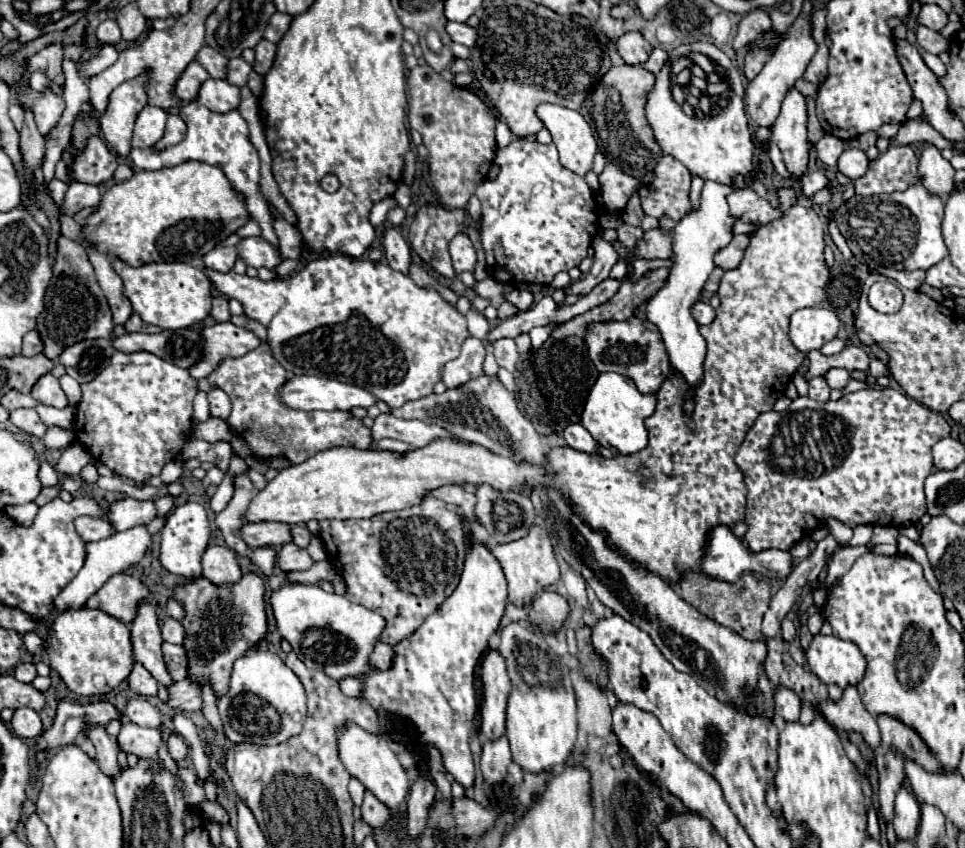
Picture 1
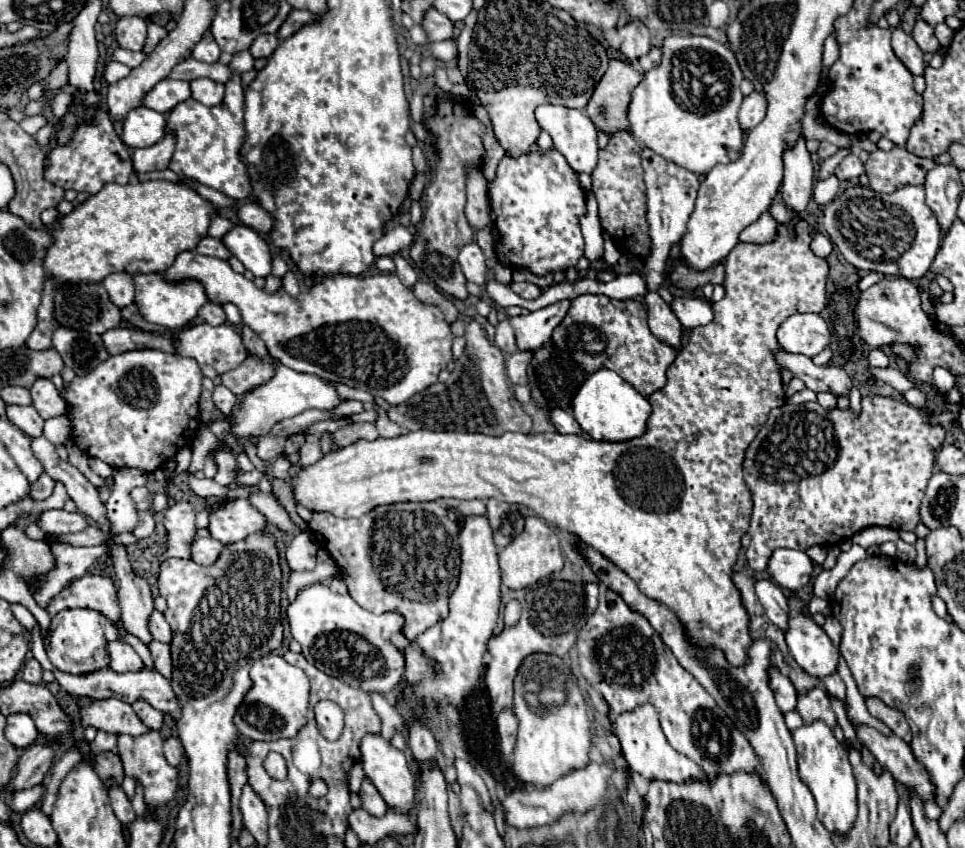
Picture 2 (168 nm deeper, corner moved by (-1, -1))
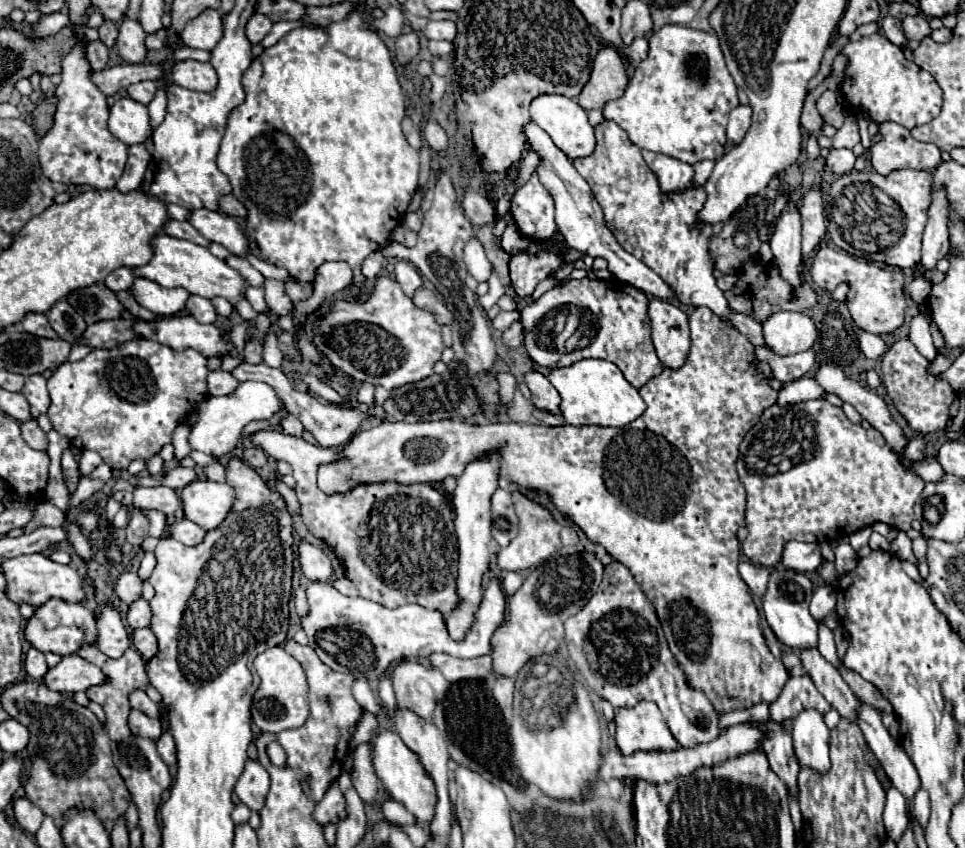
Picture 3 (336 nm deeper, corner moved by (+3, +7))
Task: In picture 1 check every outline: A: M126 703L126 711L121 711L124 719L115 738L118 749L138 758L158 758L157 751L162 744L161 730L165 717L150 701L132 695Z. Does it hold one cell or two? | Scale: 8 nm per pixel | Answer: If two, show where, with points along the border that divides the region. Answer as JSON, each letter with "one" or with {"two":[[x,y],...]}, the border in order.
{"A":{"two":[[124,721],[130,720],[142,726],[161,728]]}}

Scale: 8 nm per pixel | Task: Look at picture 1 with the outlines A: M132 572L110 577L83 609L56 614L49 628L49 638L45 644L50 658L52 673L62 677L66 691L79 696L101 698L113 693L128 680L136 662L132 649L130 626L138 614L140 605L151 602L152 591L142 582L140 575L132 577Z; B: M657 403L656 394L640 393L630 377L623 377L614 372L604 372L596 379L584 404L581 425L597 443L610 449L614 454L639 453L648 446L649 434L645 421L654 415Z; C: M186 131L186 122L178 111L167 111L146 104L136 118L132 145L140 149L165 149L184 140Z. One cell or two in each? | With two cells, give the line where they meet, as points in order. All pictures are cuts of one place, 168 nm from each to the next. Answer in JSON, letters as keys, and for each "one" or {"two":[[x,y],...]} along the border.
{"A":{"two":[[85,606],[99,608],[119,618],[129,626]]},"B":"one","C":{"two":[[168,111],[163,134],[153,148]]}}

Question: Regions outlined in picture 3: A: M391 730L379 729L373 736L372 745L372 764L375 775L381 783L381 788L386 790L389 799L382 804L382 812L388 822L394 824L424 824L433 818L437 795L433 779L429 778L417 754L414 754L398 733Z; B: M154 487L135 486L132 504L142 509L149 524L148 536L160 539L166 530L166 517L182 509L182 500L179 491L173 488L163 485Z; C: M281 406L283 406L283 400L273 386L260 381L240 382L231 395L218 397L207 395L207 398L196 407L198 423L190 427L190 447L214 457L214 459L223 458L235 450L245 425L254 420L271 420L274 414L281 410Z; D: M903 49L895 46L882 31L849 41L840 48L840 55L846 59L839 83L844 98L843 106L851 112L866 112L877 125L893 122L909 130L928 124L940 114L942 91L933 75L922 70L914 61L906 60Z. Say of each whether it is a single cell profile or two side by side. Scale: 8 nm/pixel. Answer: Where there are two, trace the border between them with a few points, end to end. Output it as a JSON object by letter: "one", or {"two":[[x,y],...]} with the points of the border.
{"A":{"two":[[389,799],[398,801],[419,823]]},"B":{"two":[[142,509],[157,509],[166,516]]},"C":"one","D":"one"}

